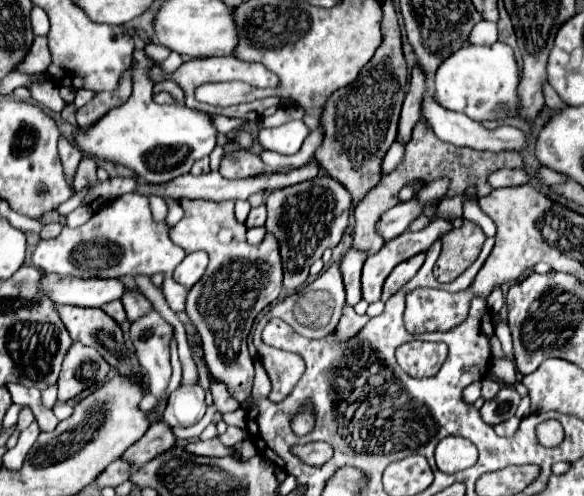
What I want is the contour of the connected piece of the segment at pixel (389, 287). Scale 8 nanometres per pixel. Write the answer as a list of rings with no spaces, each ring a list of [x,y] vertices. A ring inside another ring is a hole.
[[[420,252],[420,254],[412,256],[412,258],[408,258],[408,260],[400,262],[400,264],[390,272],[390,276],[388,276],[386,282],[384,282],[382,302],[386,302],[386,300],[388,300],[404,282],[408,282],[408,280],[418,272],[418,268],[422,266],[422,260],[424,260],[424,258],[426,258],[426,254]]]

